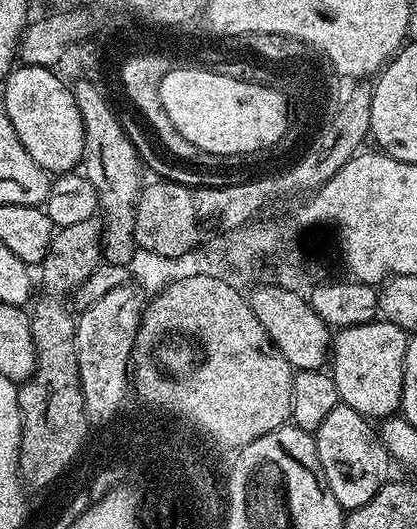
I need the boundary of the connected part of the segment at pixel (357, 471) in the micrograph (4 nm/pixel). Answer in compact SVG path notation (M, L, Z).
M337 404L323 419L323 423L319 423L313 442L319 451L319 463L323 467L327 487L331 487L331 495L335 495L342 510L358 509L363 507L363 503L371 503L371 499L375 499L375 495L385 486L386 481L390 480L391 458L383 447L381 436L375 428L374 422L351 407Z

